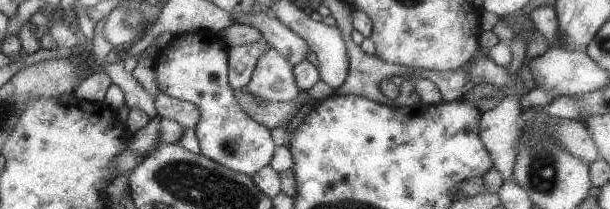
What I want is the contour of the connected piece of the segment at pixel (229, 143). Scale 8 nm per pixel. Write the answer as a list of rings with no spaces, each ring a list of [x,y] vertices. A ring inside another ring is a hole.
[[[197,31],[174,36],[159,50],[154,63],[159,93],[197,106],[199,119],[194,134],[203,157],[245,176],[253,175],[271,162],[276,147],[270,130],[247,116],[235,100],[236,92],[228,84],[227,49],[217,33]]]

